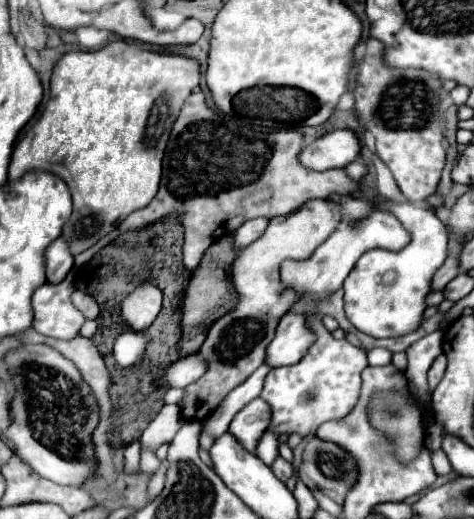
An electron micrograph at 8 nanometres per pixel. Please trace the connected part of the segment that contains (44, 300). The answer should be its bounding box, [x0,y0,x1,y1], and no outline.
[31,275,85,339]

